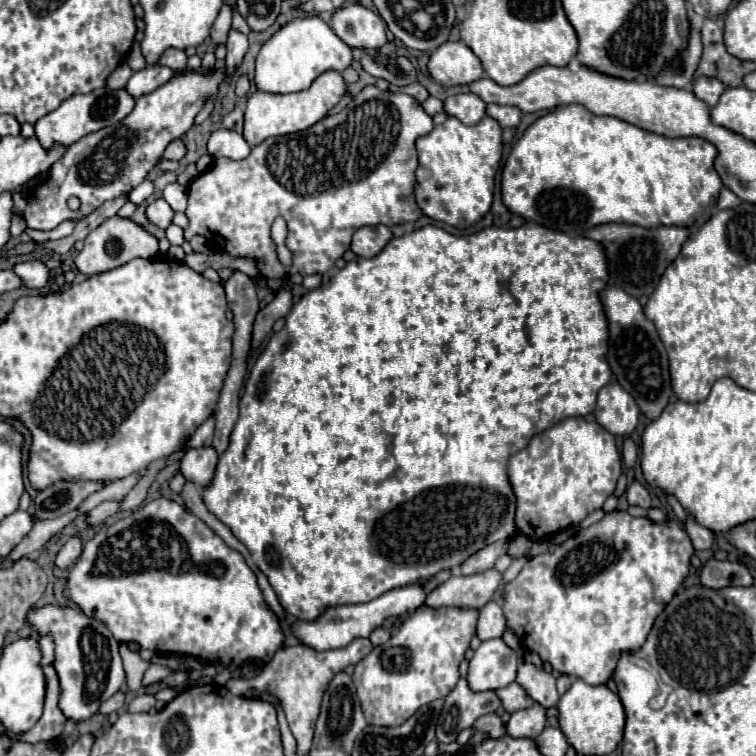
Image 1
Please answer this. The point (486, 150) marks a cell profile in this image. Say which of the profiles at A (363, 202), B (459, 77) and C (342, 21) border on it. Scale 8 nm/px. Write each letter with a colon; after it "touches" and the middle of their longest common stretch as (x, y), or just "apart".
A: touches (416, 169)
B: apart
C: apart

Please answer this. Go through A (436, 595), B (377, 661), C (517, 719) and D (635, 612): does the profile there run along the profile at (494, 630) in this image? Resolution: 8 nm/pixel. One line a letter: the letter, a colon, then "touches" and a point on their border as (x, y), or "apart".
A: touches (487, 603)
B: touches (477, 622)
C: apart
D: touches (503, 613)

